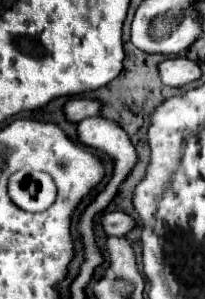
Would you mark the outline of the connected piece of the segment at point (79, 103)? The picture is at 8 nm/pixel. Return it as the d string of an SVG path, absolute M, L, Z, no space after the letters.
M74 98L74 100L66 102L66 106L64 106L64 114L70 122L80 122L84 118L98 116L100 110L102 110L102 102L92 100L92 98Z

